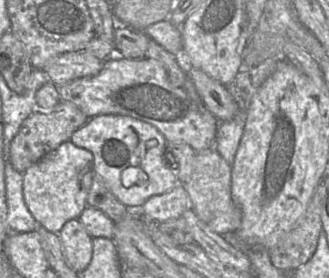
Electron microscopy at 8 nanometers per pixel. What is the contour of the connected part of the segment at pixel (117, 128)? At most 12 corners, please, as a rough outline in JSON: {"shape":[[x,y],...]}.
{"shape":[[98,115],[70,141],[130,210],[179,183],[154,125]]}

